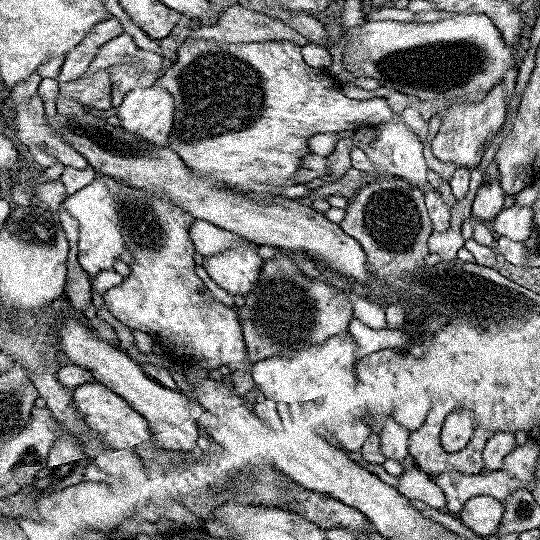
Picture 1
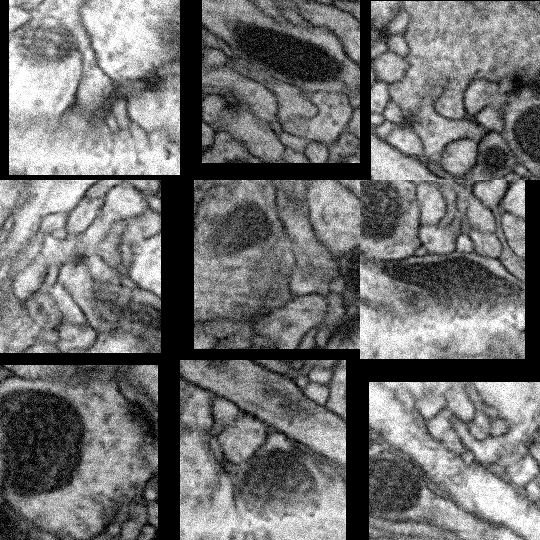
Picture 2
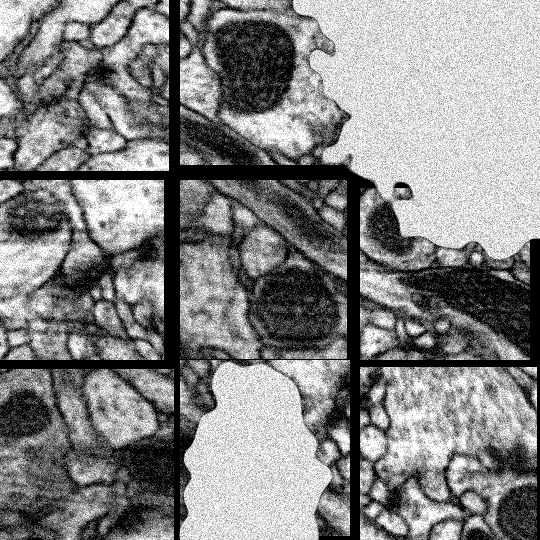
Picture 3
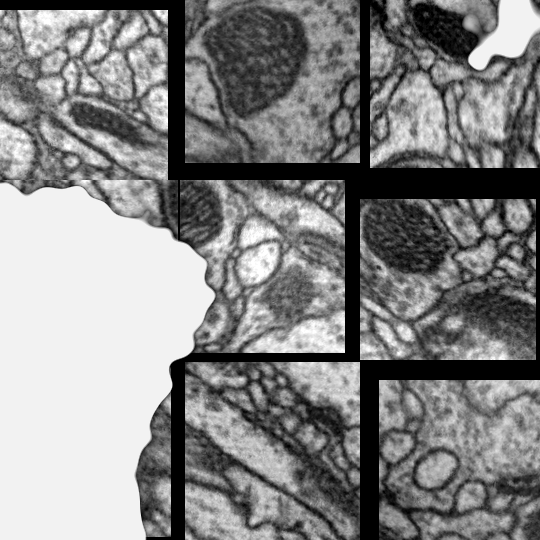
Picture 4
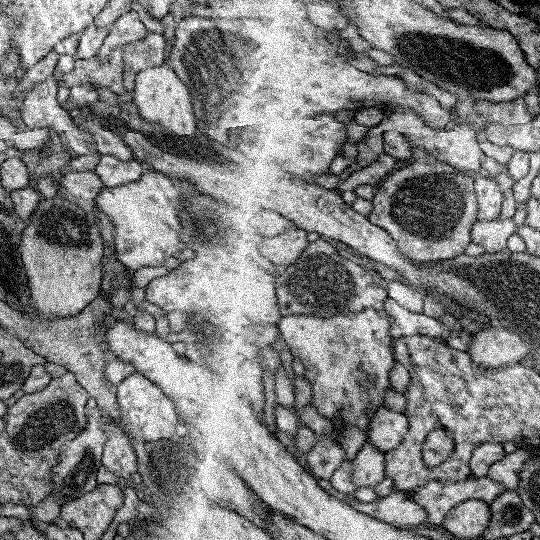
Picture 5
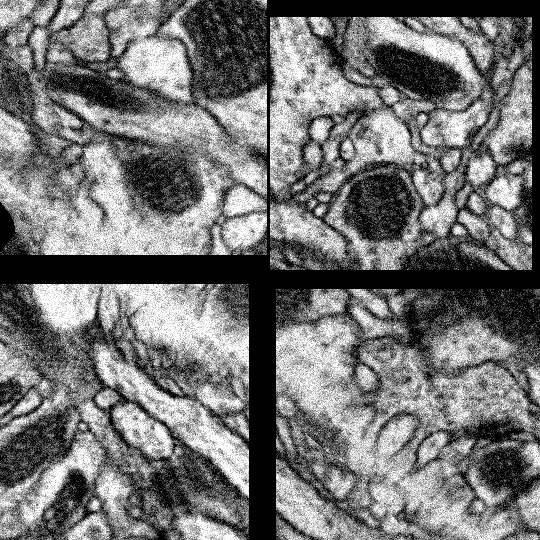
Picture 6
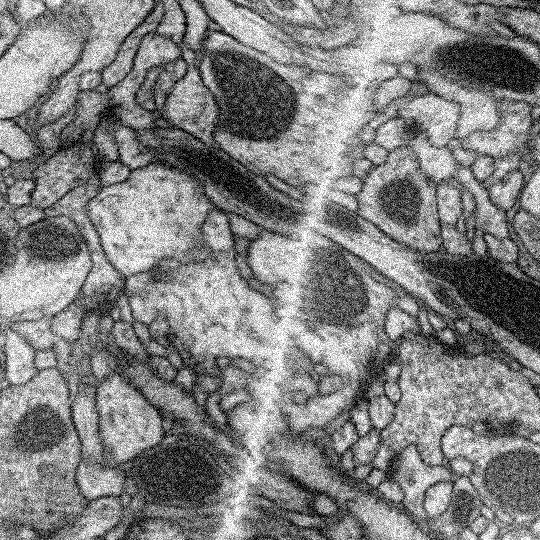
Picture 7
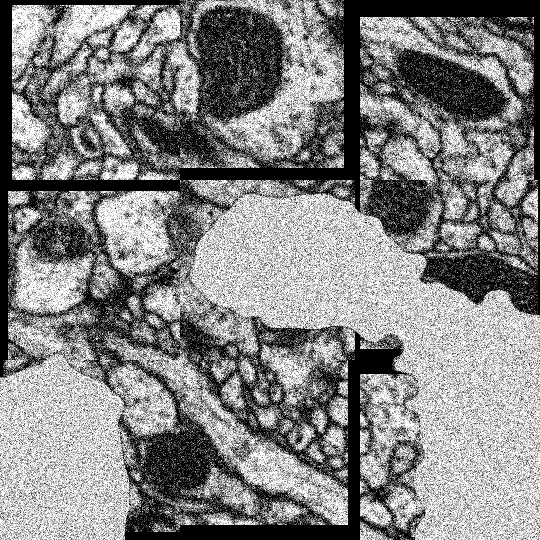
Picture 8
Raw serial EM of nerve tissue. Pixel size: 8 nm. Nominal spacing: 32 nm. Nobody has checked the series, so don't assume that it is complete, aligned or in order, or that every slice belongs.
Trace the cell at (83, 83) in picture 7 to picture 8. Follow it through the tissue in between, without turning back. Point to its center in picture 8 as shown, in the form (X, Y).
(101, 40)

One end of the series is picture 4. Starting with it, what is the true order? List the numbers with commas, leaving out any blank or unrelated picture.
4, 6, 1, 5, 8, 2, 3, 7

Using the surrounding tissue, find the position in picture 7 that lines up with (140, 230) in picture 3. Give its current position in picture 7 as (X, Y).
(149, 252)

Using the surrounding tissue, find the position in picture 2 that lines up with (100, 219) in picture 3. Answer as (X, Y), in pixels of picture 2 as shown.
(107, 50)

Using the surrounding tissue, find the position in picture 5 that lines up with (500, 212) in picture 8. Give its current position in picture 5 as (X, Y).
(534, 209)

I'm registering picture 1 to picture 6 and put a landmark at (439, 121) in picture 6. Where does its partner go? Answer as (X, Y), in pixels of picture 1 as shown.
(452, 124)

